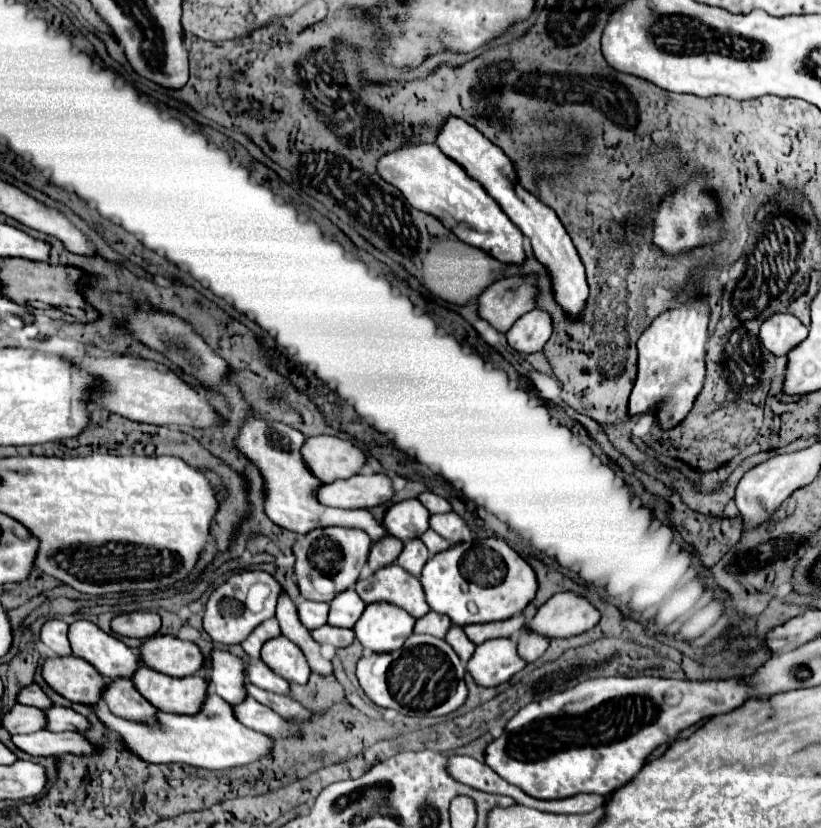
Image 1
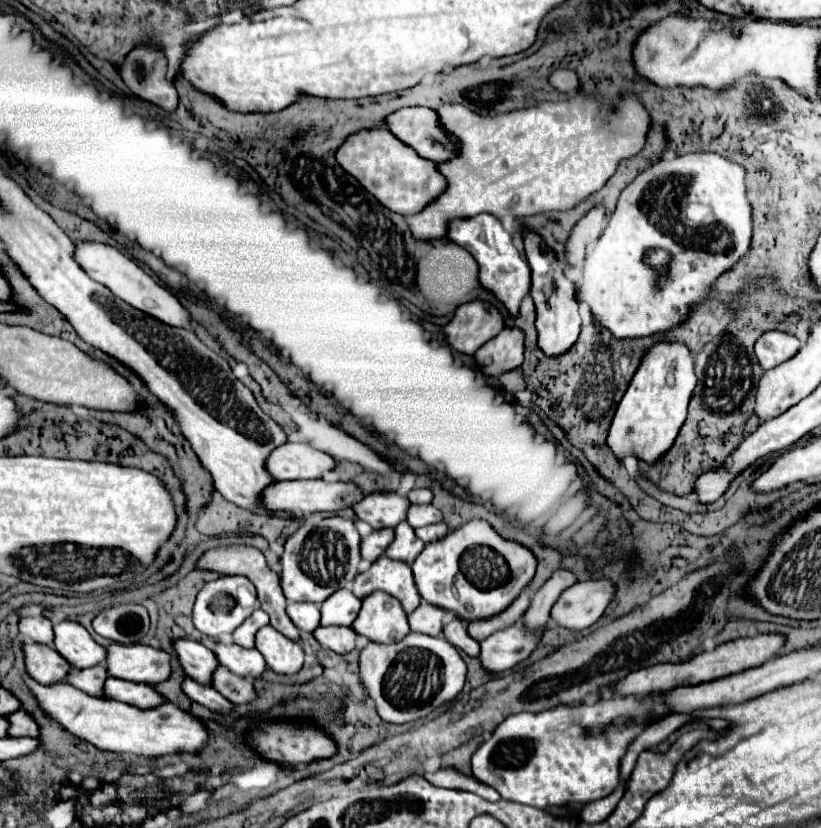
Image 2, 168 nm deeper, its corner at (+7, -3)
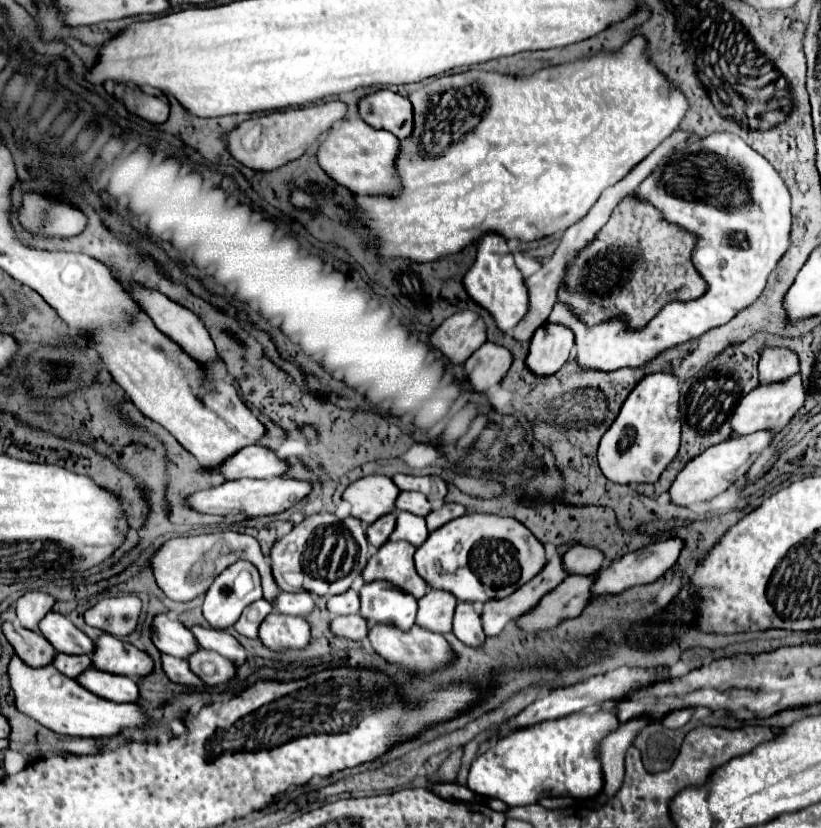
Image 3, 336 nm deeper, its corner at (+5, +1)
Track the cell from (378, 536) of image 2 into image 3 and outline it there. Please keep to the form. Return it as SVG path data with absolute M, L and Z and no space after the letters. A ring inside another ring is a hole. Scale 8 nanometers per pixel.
M395 515L381 517L373 525L369 525L369 529L367 529L367 541L373 547L381 547L383 543L387 543L389 535L393 533L393 529L395 529Z

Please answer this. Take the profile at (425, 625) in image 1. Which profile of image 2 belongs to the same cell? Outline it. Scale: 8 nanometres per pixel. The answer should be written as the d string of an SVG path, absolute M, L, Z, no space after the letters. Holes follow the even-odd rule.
M423 601L409 615L409 625L411 625L411 631L415 631L415 633L439 637L441 629L443 629L443 617L445 617L443 609L437 609L435 605L427 605L427 601Z

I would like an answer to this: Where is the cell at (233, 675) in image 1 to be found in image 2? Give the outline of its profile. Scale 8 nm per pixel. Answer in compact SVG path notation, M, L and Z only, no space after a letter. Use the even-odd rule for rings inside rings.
M173 639L173 647L187 675L193 677L197 683L211 685L211 675L219 665L215 653L207 649L203 643L193 639Z

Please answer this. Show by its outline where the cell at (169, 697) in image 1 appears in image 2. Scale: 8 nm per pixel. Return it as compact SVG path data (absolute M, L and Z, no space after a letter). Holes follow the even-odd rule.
M107 677L105 681L105 697L117 699L129 705L137 705L139 709L149 709L165 703L165 699L153 689L153 685L141 685L131 681L121 681Z

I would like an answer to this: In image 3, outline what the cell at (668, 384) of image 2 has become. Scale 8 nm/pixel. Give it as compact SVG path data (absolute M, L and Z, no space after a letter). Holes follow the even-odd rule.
M651 373L633 387L617 419L601 437L599 467L613 483L655 483L663 469L679 451L681 413L679 413L679 377L671 373Z

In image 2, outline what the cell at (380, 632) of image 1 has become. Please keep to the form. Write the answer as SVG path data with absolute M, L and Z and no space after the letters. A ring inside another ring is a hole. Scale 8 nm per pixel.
M373 591L371 595L367 595L363 599L363 607L361 607L361 611L351 627L359 635L365 635L367 639L377 641L377 643L395 643L395 641L401 641L409 633L407 613L401 609L401 603L383 591Z

